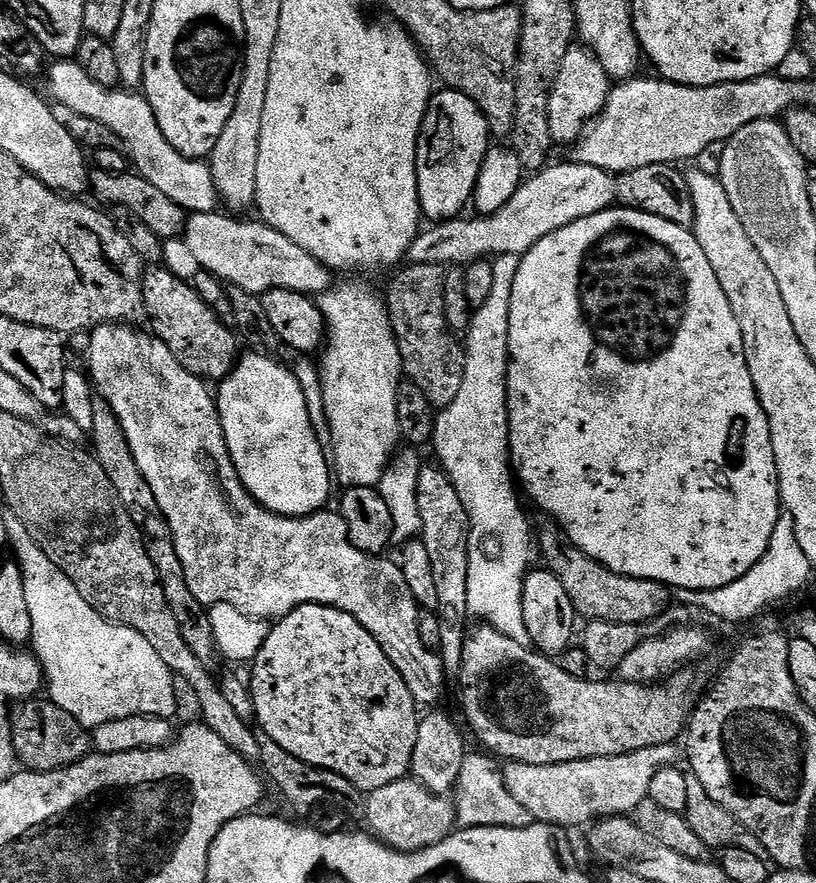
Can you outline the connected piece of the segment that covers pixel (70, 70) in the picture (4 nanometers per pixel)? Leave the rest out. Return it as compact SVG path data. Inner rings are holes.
M78 62L53 64L56 65L53 68L51 65L46 72L47 95L57 105L60 103L62 107L68 108L69 113L92 118L112 130L121 140L138 175L150 182L150 186L158 186L158 190L162 190L166 198L178 202L185 213L217 211L218 195L211 167L199 159L184 156L174 150L170 142L166 142L166 134L162 134L162 126L158 126L158 118L143 95L132 90L98 86L98 82L94 82L94 78L90 78L90 74L86 74L86 70Z

